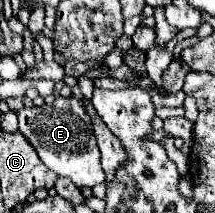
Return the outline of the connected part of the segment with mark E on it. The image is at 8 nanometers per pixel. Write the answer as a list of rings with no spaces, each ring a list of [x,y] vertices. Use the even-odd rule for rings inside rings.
[[[73,88],[71,98],[57,96],[55,102],[43,104],[41,108],[21,108],[19,112],[19,132],[31,140],[31,146],[37,150],[41,162],[57,172],[63,178],[69,178],[77,188],[93,188],[105,180],[105,172],[101,170],[101,154],[97,148],[97,140],[91,128],[91,118],[83,108],[83,96],[77,88]]]

